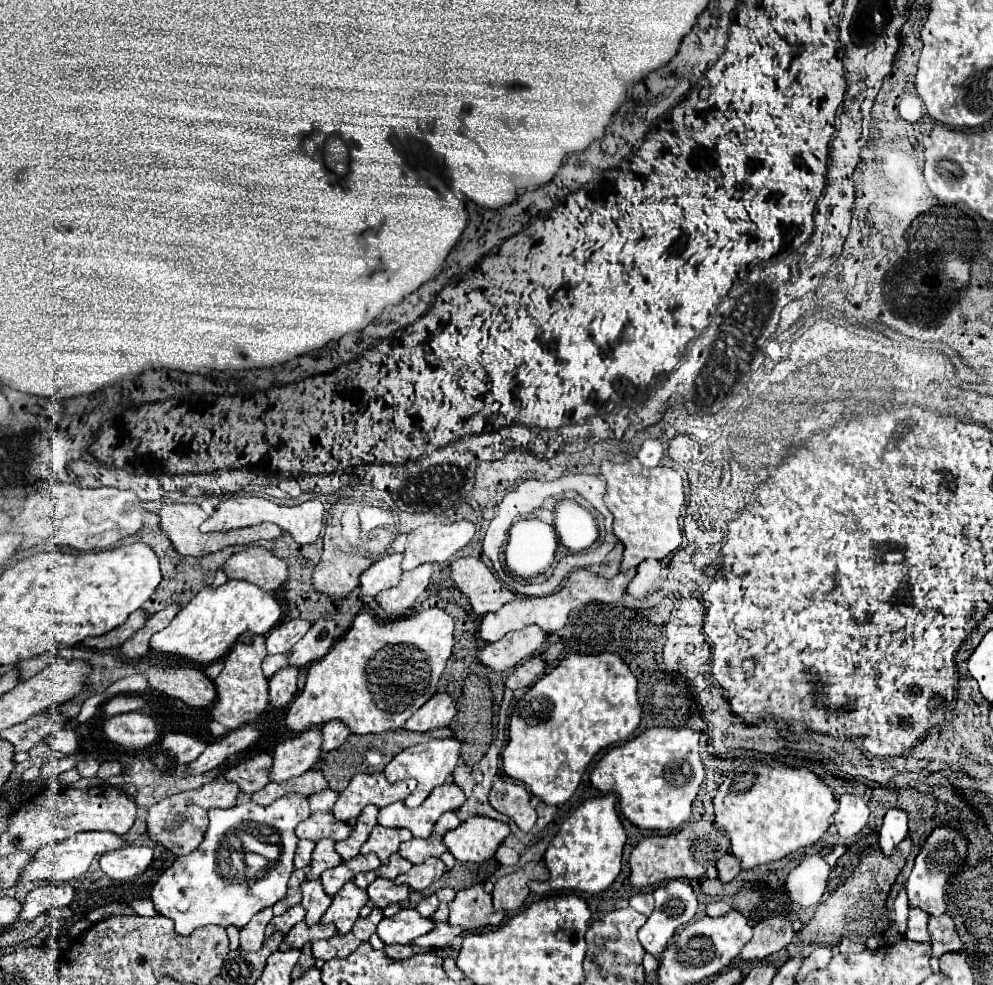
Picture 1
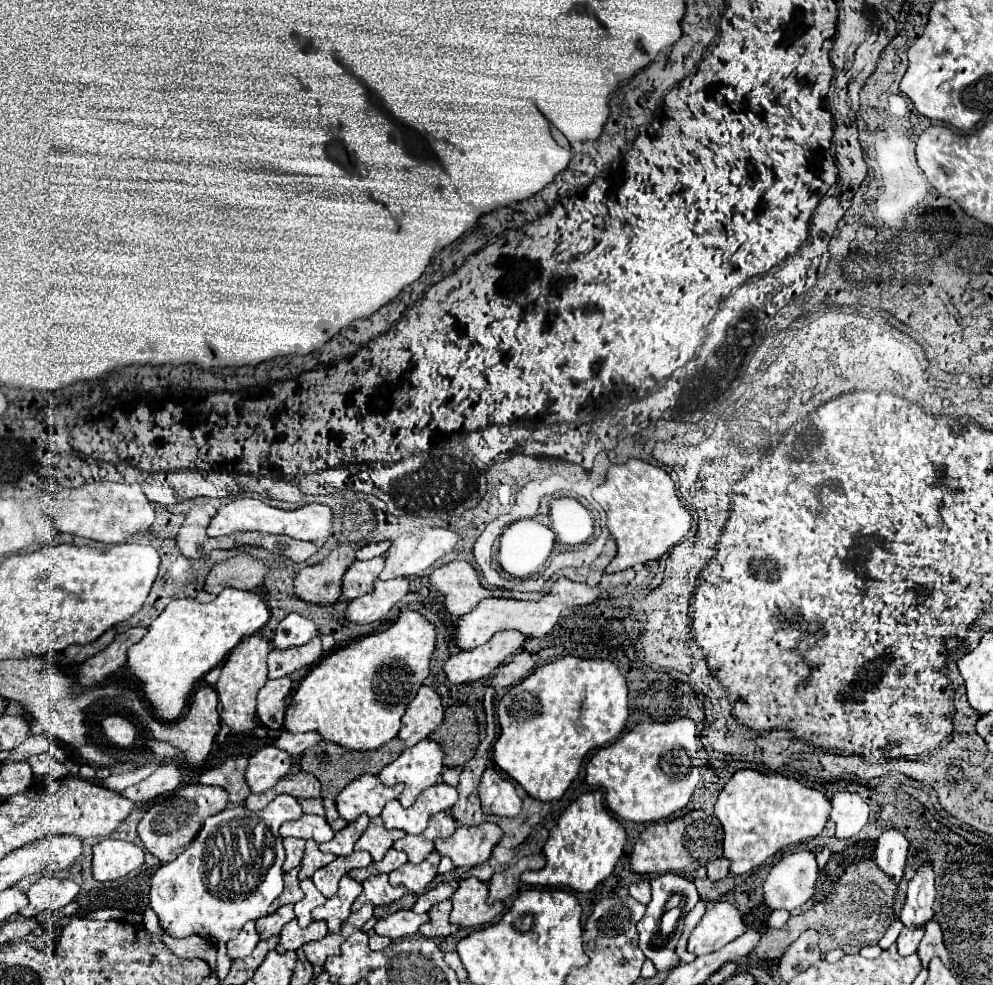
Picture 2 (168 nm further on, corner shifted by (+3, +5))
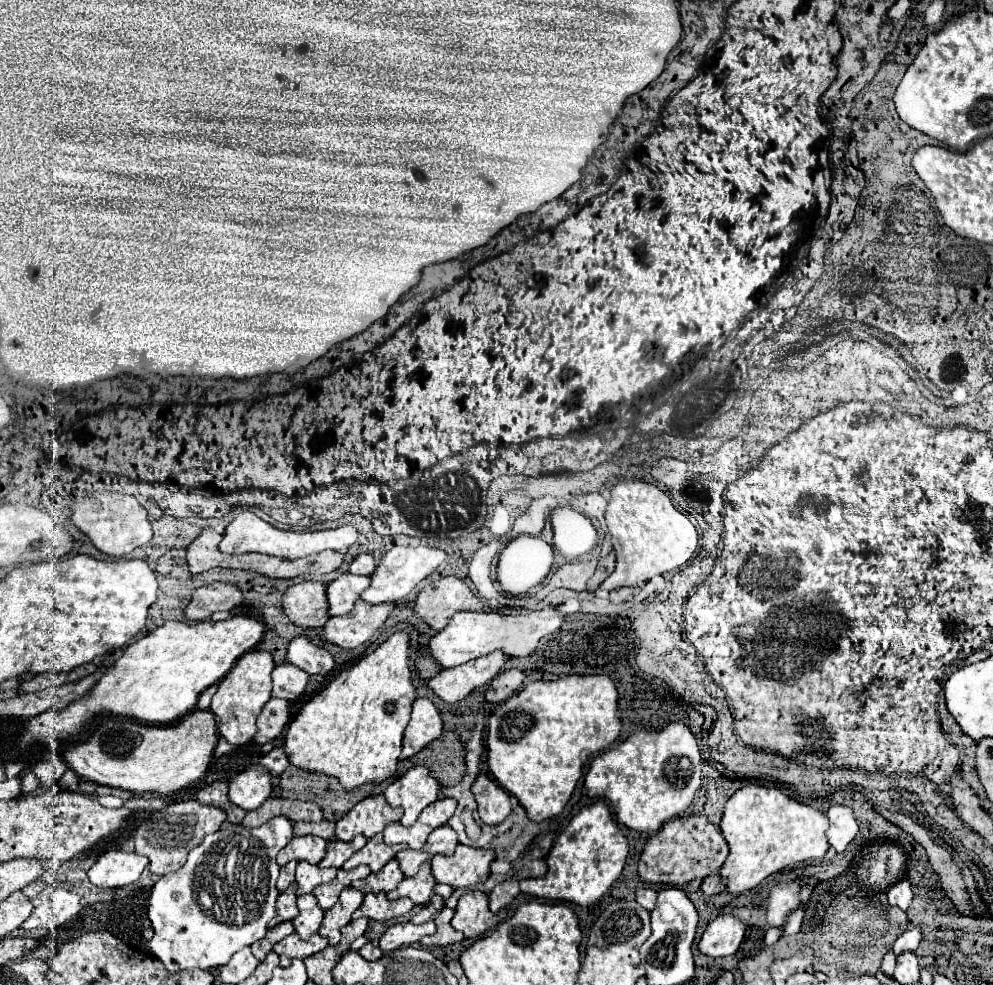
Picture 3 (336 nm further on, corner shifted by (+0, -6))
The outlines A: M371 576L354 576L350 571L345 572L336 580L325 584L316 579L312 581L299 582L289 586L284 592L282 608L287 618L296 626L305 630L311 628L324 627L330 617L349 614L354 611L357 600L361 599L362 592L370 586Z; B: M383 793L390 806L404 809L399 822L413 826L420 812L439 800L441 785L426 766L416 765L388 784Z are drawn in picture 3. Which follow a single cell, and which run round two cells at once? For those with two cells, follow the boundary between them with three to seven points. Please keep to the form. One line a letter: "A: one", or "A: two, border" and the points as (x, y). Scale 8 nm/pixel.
A: two, border (327, 584), (325, 594), (328, 612), (331, 616)
B: one

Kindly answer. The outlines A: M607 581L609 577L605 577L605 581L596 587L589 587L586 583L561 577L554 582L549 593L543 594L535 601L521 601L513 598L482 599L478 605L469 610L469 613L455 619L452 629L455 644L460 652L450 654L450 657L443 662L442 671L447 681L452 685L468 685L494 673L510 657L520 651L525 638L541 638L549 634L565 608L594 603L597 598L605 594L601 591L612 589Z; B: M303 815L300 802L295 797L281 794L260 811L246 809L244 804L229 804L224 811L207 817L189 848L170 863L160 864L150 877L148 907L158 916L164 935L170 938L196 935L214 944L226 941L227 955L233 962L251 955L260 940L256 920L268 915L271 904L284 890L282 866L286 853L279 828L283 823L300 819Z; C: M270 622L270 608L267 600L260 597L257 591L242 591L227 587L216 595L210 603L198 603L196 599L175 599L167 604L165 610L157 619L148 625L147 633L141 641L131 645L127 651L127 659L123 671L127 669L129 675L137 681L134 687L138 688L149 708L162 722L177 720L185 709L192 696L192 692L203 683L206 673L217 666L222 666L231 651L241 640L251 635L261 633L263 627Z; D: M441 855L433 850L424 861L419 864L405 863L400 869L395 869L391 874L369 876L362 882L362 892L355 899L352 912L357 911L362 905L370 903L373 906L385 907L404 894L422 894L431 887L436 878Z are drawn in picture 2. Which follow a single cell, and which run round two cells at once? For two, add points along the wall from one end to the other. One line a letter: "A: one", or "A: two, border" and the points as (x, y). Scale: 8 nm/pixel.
A: two, border (525, 637), (518, 630), (498, 630), (483, 644), (460, 651)
B: two, border (255, 921), (249, 920), (227, 942)
C: one
D: two, border (388, 874), (387, 879), (391, 884), (401, 884), (407, 892)

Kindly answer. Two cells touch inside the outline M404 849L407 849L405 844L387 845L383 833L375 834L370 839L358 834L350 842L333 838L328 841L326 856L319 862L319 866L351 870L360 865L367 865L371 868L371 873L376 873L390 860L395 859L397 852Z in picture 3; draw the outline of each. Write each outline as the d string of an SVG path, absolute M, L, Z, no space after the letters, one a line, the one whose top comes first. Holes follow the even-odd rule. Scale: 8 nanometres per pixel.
M383 833L375 834L367 839L366 845L361 850L346 860L342 869L351 870L360 865L367 865L371 868L371 873L376 873L382 870L390 860L395 859L397 852L404 849L407 849L407 845L387 845L383 839Z
M358 834L350 840L350 842L343 842L333 838L328 841L326 856L319 862L322 868L335 867L340 869L346 860L353 856L358 850L361 850L367 843L367 838L362 834Z

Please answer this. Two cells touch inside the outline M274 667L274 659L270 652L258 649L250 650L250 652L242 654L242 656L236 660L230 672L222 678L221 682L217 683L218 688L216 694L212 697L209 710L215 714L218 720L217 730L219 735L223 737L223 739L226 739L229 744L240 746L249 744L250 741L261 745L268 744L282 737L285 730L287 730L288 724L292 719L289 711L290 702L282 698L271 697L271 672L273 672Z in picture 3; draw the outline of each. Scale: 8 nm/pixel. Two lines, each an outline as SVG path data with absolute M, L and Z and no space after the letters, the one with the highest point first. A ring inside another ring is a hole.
M250 650L236 660L230 672L217 683L217 691L212 697L211 712L218 720L219 735L233 746L249 744L257 731L257 719L272 690L271 672L275 667L273 656L263 650Z
M270 697L258 716L254 743L268 744L284 735L292 719L289 703L282 698Z

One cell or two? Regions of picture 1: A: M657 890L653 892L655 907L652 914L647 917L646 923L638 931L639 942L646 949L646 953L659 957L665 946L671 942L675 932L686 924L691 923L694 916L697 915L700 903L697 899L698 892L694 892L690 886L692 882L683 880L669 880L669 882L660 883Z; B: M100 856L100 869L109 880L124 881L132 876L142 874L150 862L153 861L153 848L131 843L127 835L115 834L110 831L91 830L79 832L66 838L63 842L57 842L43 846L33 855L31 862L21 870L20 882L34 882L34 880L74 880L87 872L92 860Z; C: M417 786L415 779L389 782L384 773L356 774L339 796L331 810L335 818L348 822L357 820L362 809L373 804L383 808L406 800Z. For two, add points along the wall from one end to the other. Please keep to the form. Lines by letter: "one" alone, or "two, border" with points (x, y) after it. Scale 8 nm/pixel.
A: one
B: two, border (130, 843), (123, 848), (106, 851), (101, 857)
C: one

